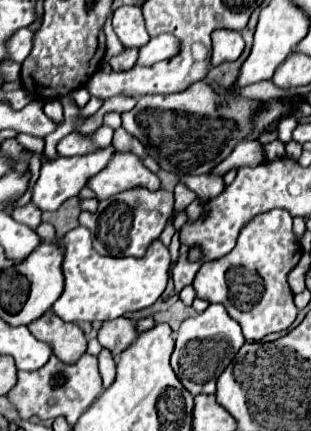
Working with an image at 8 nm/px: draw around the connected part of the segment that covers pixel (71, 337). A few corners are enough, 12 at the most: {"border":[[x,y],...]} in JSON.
{"border":[[47,311],[27,327],[63,363],[87,351],[75,323]]}

